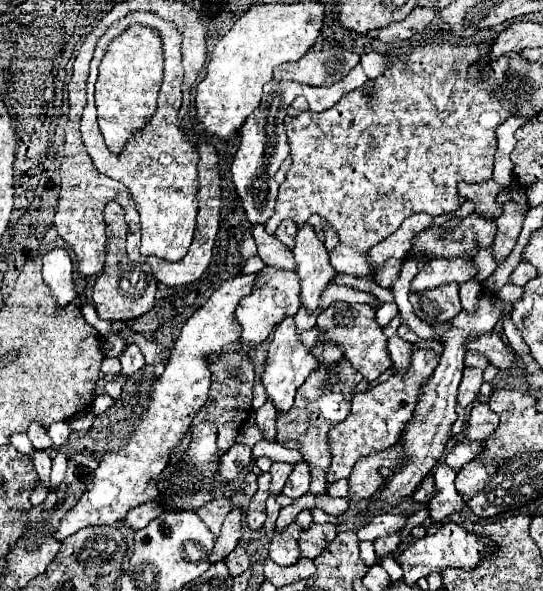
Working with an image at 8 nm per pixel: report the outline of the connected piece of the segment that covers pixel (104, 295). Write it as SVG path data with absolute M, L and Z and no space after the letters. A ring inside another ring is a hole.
M109 202L105 206L105 218L109 224L109 244L107 244L107 262L105 268L99 272L95 286L93 286L93 304L97 316L101 320L133 320L147 314L155 304L157 280L153 270L141 270L139 264L133 264L125 254L125 240L127 240L127 224L125 224L125 210L117 202Z

